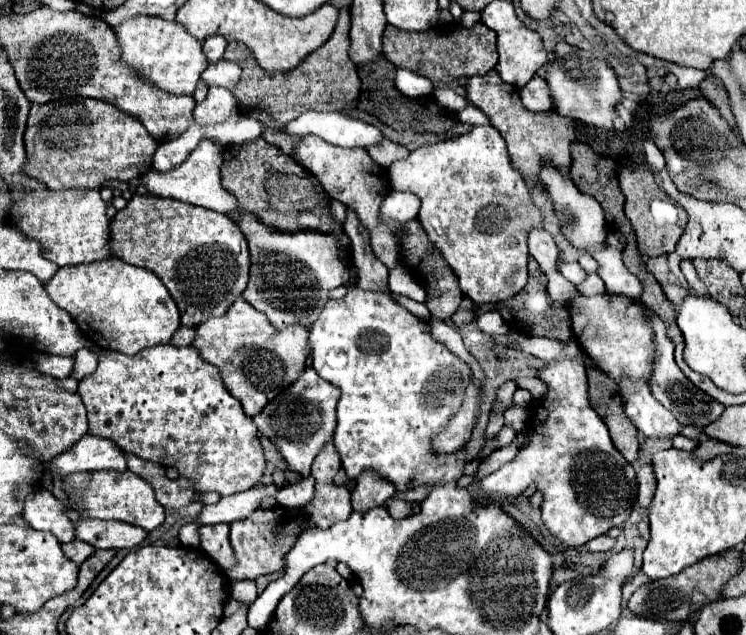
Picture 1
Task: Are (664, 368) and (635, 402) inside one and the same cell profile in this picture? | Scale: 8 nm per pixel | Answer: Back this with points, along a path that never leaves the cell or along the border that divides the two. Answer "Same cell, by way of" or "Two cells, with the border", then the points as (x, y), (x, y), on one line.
Two cells, with the border (648, 383), (651, 394), (669, 412), (675, 415), (677, 422), (682, 424), (682, 426)

